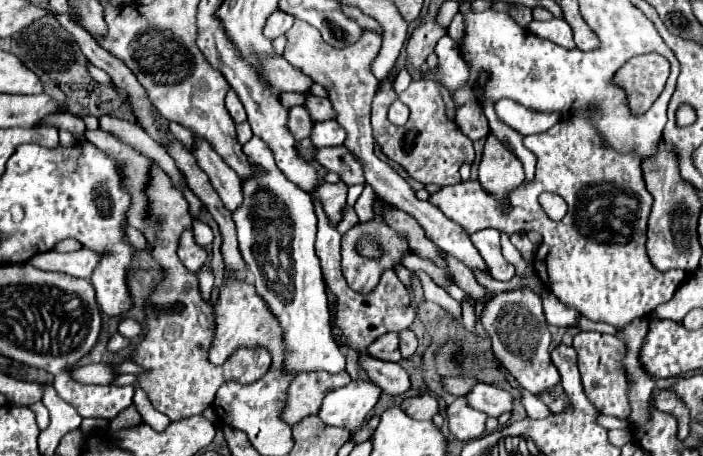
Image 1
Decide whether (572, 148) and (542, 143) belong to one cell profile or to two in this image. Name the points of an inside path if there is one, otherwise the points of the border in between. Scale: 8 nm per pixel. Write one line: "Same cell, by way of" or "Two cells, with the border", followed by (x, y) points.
Same cell, by way of (557, 140)

